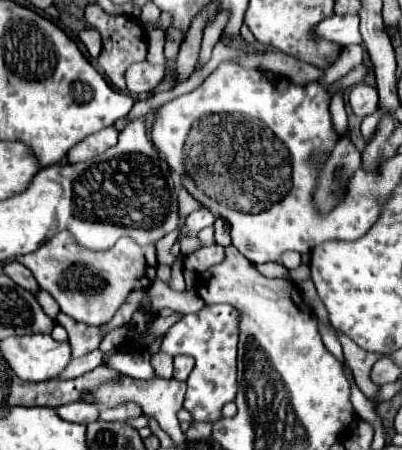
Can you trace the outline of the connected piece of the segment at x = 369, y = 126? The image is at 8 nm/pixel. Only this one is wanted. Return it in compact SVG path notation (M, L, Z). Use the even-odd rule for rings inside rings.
M378 107L375 113L363 119L363 123L361 123L361 133L363 133L363 137L365 137L367 141L371 139L371 133L375 131L375 127L377 127L382 117L383 111Z

